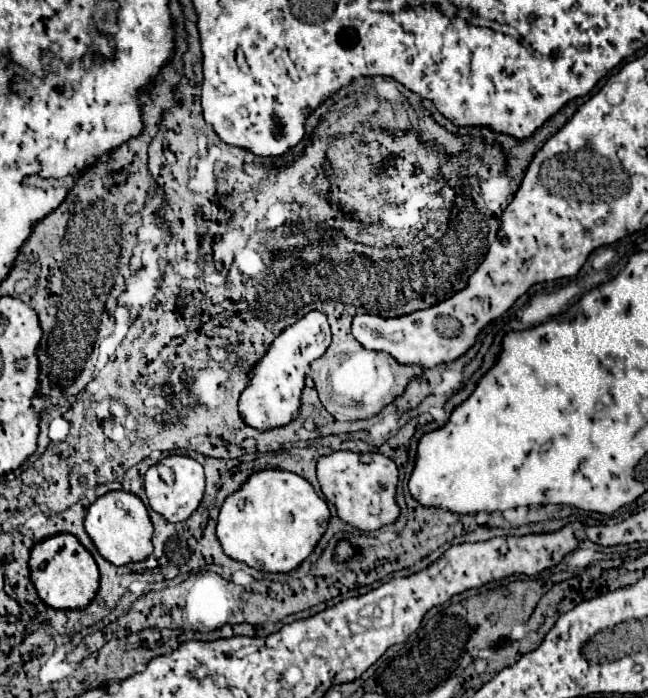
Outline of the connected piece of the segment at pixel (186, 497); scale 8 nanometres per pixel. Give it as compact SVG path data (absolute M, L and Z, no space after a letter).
M170 455L160 463L152 465L144 477L144 489L148 495L150 507L166 517L170 523L186 521L198 507L204 495L204 469L198 461L184 455Z

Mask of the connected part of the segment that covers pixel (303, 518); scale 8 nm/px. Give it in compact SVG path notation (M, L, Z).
M264 469L252 473L220 509L216 535L224 553L268 573L294 571L312 551L328 527L330 509L314 487L292 471Z

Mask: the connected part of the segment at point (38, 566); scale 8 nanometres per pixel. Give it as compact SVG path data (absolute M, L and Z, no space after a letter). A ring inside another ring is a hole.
M70 533L46 537L30 551L30 577L38 591L38 597L54 609L82 609L86 607L98 589L98 565L90 551Z

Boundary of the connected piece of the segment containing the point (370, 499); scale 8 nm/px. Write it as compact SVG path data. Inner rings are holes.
M334 451L318 459L318 483L328 501L336 505L338 517L362 531L374 531L392 523L400 509L396 505L398 469L392 459L382 453L354 453Z

